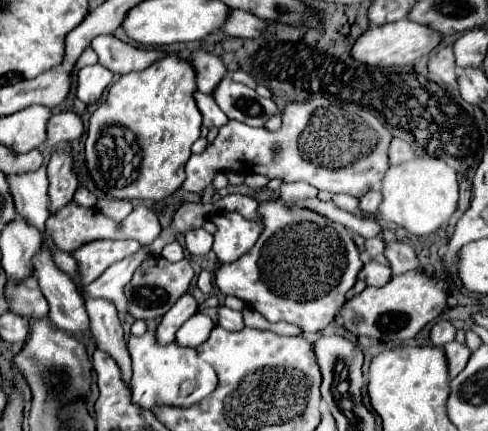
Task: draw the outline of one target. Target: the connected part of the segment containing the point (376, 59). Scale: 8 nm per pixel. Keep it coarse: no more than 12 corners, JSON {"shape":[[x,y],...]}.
{"shape":[[406,20],[370,26],[352,56],[370,66],[412,66],[442,34]]}

